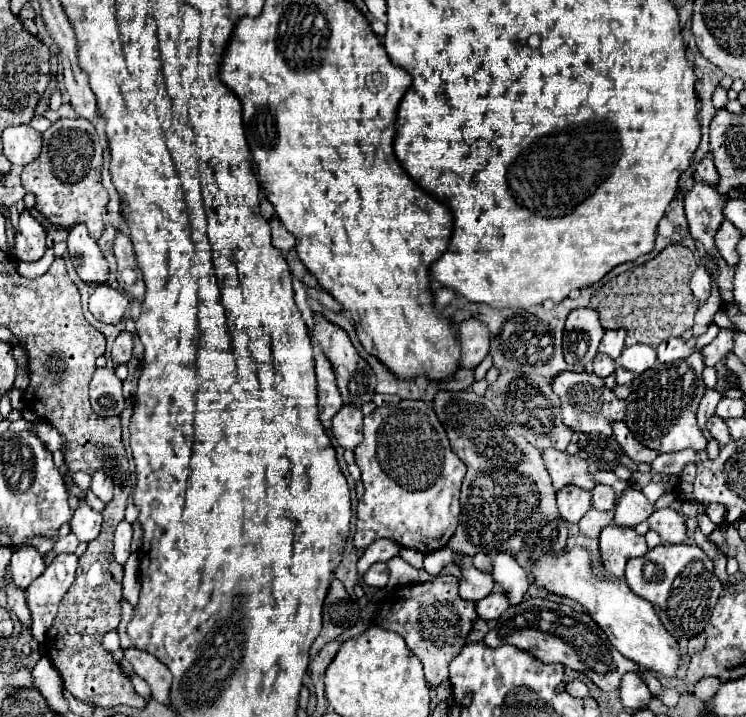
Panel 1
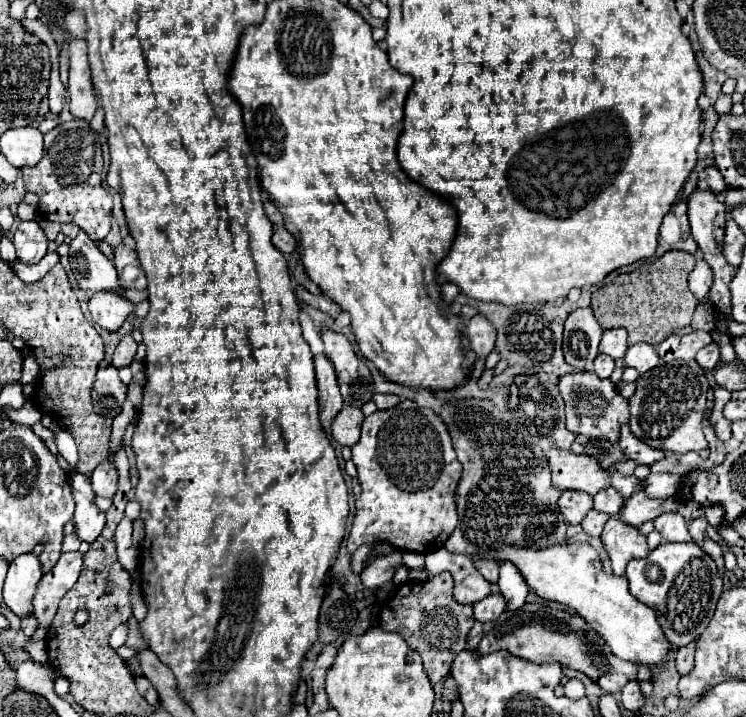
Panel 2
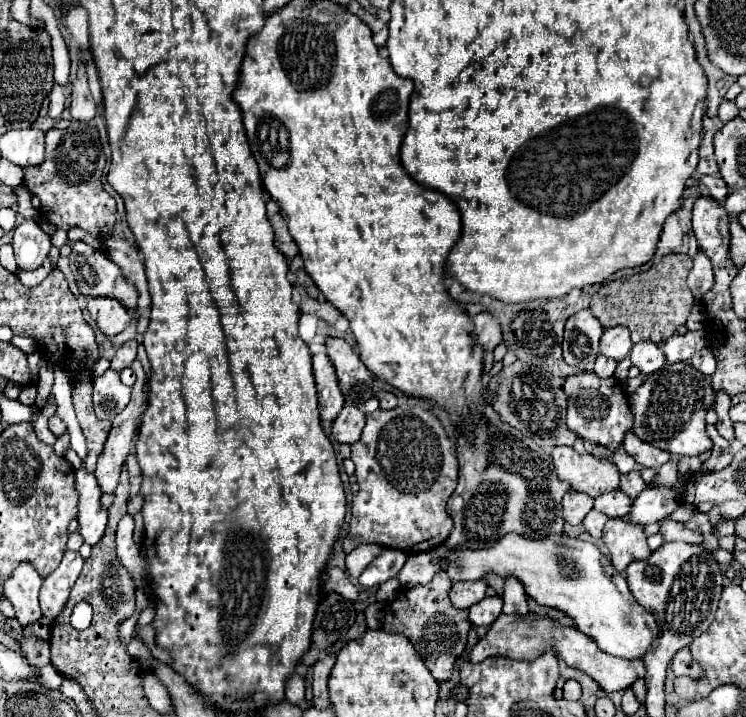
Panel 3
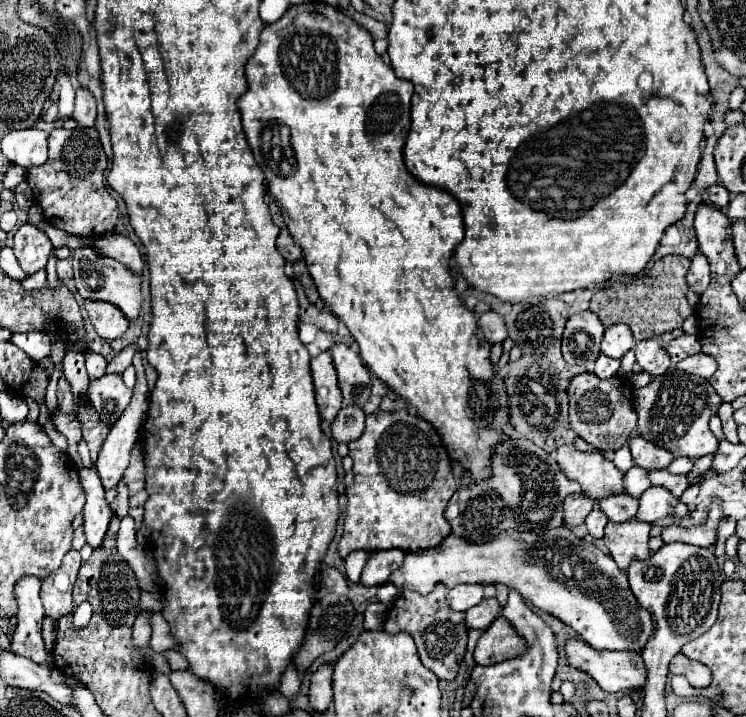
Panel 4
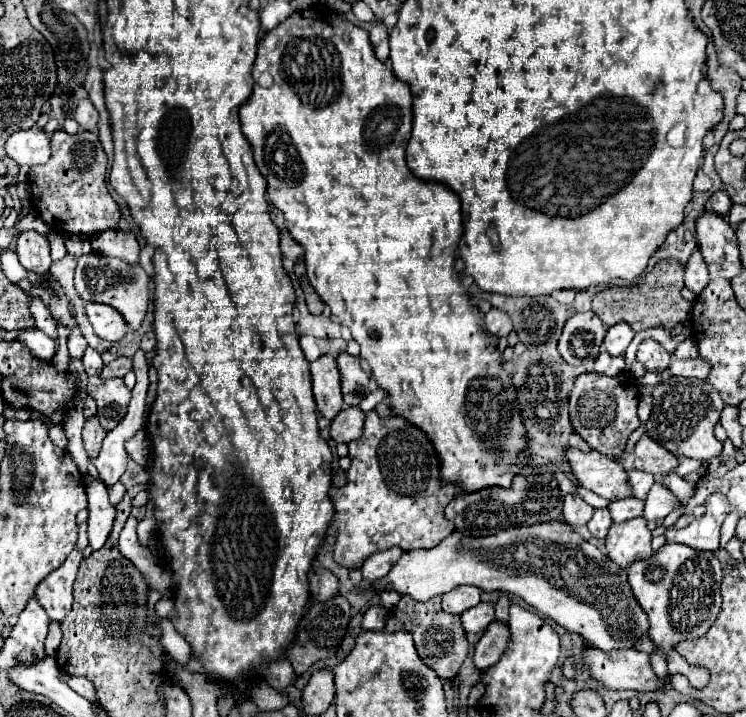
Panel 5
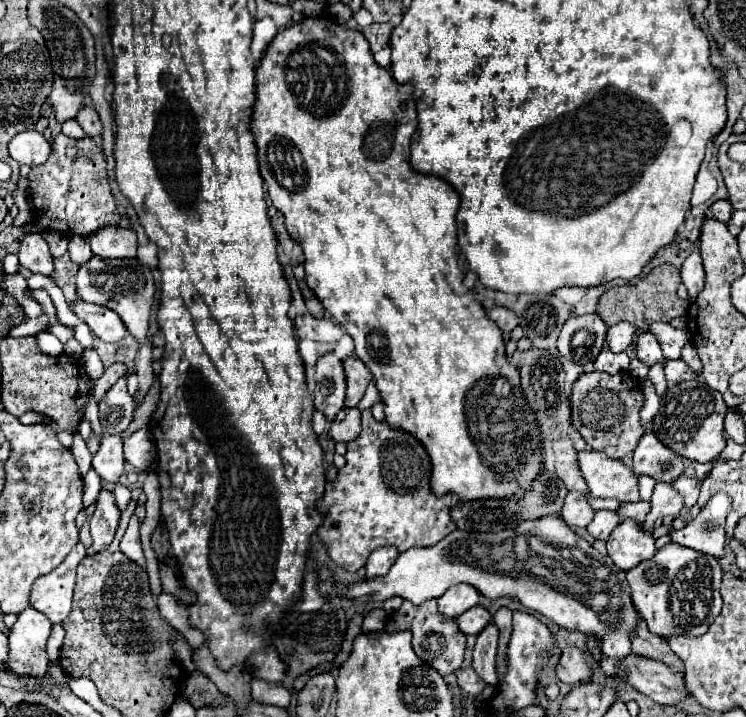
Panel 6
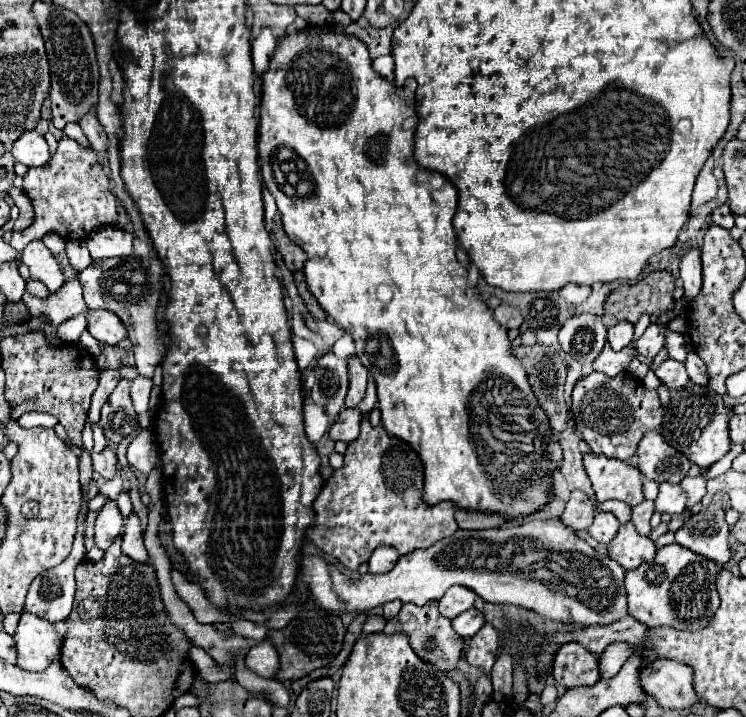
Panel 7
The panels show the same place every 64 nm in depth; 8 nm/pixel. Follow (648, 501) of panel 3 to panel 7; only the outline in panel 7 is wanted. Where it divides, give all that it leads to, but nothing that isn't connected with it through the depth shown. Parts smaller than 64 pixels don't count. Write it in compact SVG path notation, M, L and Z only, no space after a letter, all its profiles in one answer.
M660 484L660 492L656 498L656 512L660 514L682 514L686 508L686 492L680 484Z

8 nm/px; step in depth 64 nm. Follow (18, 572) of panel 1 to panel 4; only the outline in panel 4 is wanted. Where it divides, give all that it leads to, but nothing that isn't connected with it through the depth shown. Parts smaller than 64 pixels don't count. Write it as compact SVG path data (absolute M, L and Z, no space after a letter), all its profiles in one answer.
M26 576L16 584L16 602L18 602L18 624L12 636L12 654L30 658L42 664L50 654L44 648L42 640L42 622L44 608L40 602L40 580L34 576Z

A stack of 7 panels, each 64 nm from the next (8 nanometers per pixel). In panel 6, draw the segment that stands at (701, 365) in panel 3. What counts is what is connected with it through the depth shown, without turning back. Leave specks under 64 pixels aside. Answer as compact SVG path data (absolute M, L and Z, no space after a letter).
M666 360L664 362L664 376L670 384L678 384L678 382L696 378L696 374L688 368L688 364L684 364L684 360Z

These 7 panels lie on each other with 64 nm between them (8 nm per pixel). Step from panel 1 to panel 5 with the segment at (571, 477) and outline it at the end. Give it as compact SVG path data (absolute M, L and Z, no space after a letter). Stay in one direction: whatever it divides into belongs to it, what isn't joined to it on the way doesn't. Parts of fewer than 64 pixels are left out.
M570 448L566 452L566 458L580 484L592 490L594 494L606 500L620 500L634 496L628 484L628 472L618 460L604 456L596 450L580 452L578 448Z

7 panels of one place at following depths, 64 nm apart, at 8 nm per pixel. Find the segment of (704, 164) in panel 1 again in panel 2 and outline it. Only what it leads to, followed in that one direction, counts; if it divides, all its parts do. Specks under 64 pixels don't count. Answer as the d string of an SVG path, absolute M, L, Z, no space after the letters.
M704 168L702 172L698 172L698 178L704 180L704 184L714 192L714 194L720 194L724 192L724 178L720 176L720 170L718 168Z

